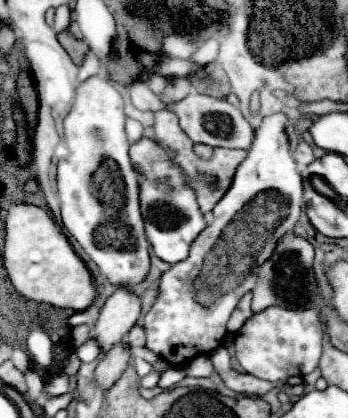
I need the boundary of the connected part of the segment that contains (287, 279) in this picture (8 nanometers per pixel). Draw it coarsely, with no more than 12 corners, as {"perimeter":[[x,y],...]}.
{"perimeter":[[285,233],[257,269],[253,313],[321,313],[313,245]]}

